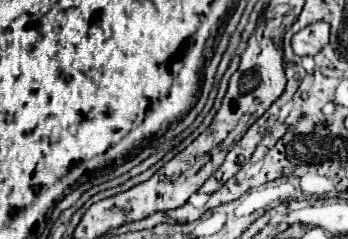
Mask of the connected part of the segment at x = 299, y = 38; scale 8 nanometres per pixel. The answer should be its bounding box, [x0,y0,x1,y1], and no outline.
[292,24,330,56]

